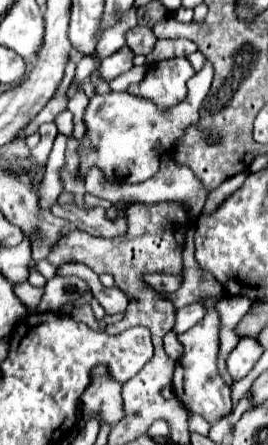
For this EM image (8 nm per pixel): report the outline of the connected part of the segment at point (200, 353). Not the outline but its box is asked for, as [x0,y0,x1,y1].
[174,297,232,423]

